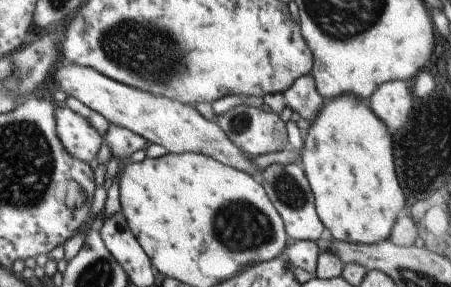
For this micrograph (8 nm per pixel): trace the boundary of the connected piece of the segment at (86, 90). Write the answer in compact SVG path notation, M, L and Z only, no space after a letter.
M62 58L60 64L62 66L56 70L52 79L53 84L66 92L67 96L78 99L88 108L102 114L111 124L130 129L144 136L150 143L164 145L169 153L210 155L220 162L237 167L238 170L244 170L261 179L264 171L254 164L254 157L246 154L246 151L242 150L229 137L229 134L226 134L216 119L208 120L189 104L118 82L99 70L72 64L66 58L65 60Z

